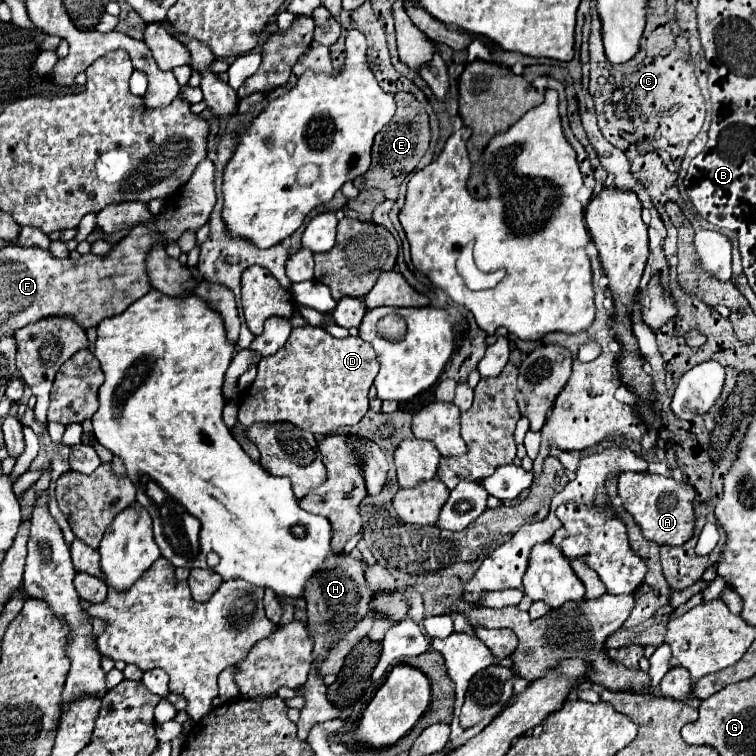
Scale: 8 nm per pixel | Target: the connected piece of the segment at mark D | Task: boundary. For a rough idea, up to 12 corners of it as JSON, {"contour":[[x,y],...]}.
{"contour":[[292,328],[258,362],[238,422],[314,436],[358,424],[374,348]]}

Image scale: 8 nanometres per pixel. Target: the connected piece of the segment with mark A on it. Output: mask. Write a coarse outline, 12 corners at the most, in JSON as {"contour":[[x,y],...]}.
{"contour":[[622,472],[618,496],[646,540],[680,546],[694,528],[694,488]]}

